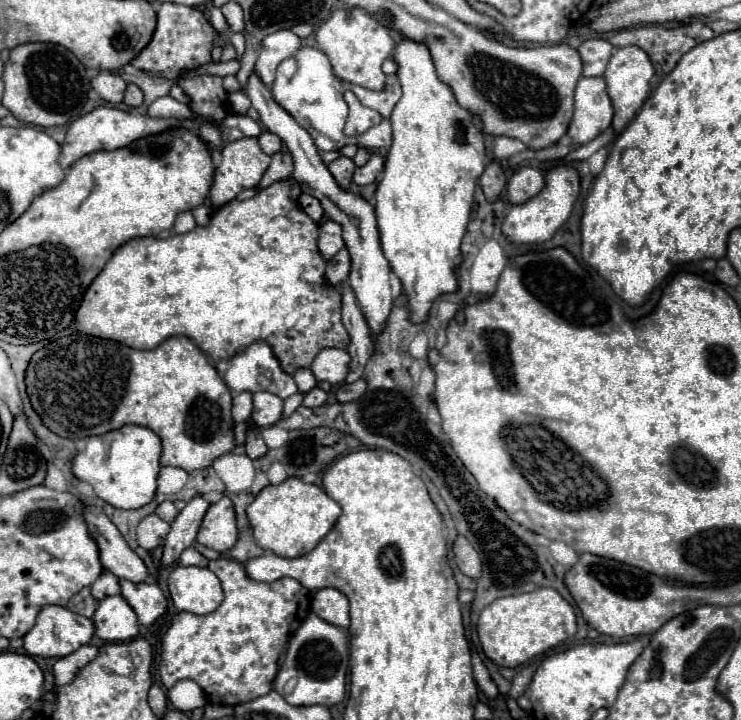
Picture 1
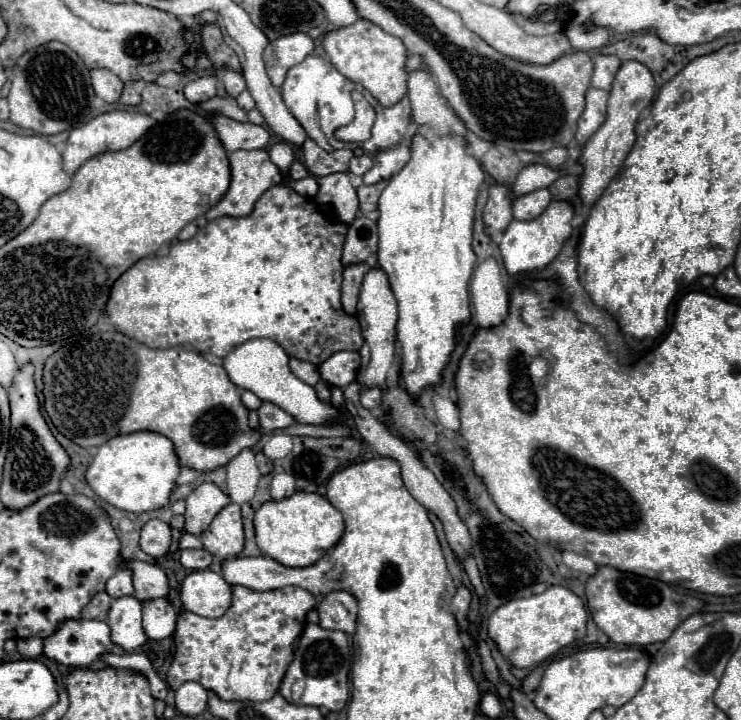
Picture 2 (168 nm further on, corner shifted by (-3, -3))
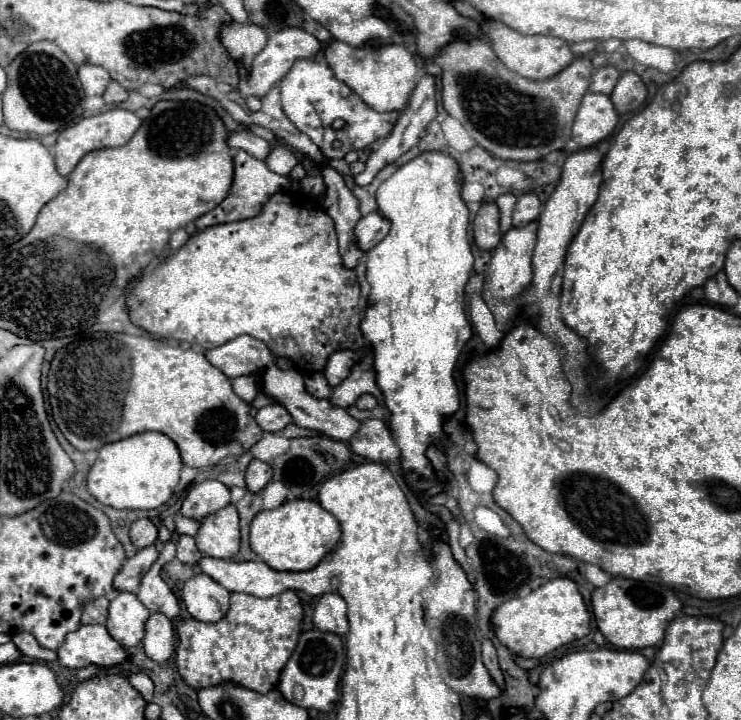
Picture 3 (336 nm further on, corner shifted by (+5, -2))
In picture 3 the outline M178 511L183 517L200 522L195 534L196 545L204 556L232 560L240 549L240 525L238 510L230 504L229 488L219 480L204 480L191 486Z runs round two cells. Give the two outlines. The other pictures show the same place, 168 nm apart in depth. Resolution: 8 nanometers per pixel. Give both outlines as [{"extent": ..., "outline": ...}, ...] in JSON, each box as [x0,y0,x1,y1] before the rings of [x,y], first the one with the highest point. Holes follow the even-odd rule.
[{"extent":[178,480,230,521],"outline":[[[204,480],[191,486],[185,499],[179,503],[178,511],[183,517],[202,521],[230,504],[229,488],[219,480]]]},{"extent":[196,504,240,560],"outline":[[[233,504],[200,521],[196,545],[204,556],[232,560],[240,549],[238,510]]]}]

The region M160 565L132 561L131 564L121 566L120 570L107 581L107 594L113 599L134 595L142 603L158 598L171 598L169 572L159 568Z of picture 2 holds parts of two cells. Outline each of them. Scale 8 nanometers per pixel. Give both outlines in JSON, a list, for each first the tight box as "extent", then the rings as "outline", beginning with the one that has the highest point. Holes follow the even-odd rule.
[{"extent":[127,561,172,602],"outline":[[[132,561],[127,566],[133,571],[134,596],[137,600],[150,602],[158,598],[169,599],[172,594],[168,582],[168,570],[159,568],[161,564]]]},{"extent":[106,565,134,599],"outline":[[[127,565],[121,566],[106,584],[106,592],[113,599],[134,595],[134,591],[133,571]]]}]

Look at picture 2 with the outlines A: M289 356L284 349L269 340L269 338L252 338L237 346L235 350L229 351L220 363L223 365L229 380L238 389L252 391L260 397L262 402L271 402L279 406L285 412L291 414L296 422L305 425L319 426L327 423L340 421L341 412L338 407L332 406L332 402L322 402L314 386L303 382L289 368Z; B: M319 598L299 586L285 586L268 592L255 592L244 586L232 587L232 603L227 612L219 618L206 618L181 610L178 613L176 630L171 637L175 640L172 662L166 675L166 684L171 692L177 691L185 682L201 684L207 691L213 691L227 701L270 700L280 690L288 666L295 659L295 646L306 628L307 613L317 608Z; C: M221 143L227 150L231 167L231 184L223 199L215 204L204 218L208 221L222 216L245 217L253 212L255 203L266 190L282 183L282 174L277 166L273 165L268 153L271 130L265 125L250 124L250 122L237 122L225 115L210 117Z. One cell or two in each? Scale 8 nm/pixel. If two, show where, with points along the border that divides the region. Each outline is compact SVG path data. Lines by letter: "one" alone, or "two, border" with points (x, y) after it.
A: one
B: one
C: two, border (267, 149), (239, 148), (228, 153)

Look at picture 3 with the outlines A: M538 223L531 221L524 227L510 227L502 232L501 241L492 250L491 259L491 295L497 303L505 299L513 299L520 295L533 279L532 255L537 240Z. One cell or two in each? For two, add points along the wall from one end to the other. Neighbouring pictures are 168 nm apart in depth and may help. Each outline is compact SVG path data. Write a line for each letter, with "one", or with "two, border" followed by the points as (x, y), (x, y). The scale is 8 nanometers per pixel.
A: one

